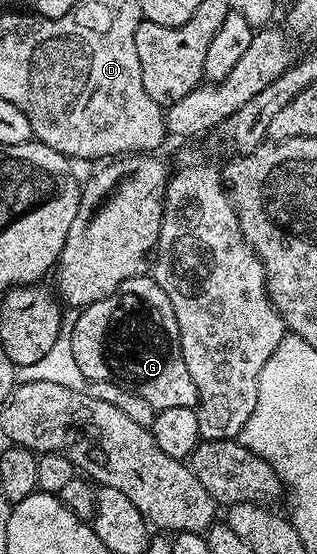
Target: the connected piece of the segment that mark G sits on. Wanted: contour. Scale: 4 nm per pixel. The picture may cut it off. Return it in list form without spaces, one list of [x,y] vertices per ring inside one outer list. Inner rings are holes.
[[[151,276],[131,277],[122,283],[122,287],[118,287],[118,291],[114,291],[114,295],[106,295],[106,299],[98,299],[98,303],[85,305],[78,315],[72,339],[74,360],[85,382],[118,383],[118,387],[126,387],[126,391],[142,395],[142,399],[146,399],[146,403],[157,411],[166,407],[193,407],[197,404],[194,379],[190,379],[186,359],[182,359],[180,354],[180,332],[174,319],[174,307],[170,307],[166,291],[162,291],[162,287],[158,287]]]

